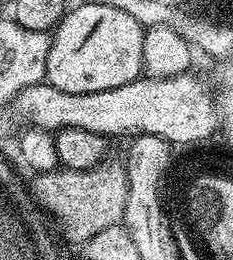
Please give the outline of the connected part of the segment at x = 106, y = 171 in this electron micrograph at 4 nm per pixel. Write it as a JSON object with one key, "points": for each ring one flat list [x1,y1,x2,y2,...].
{"points":[[102,160,87,170,55,168,35,173,32,194,37,205,46,213,54,211,66,219,72,235,83,244,89,243,104,228,121,223,126,216,128,204,128,176,121,161]]}

